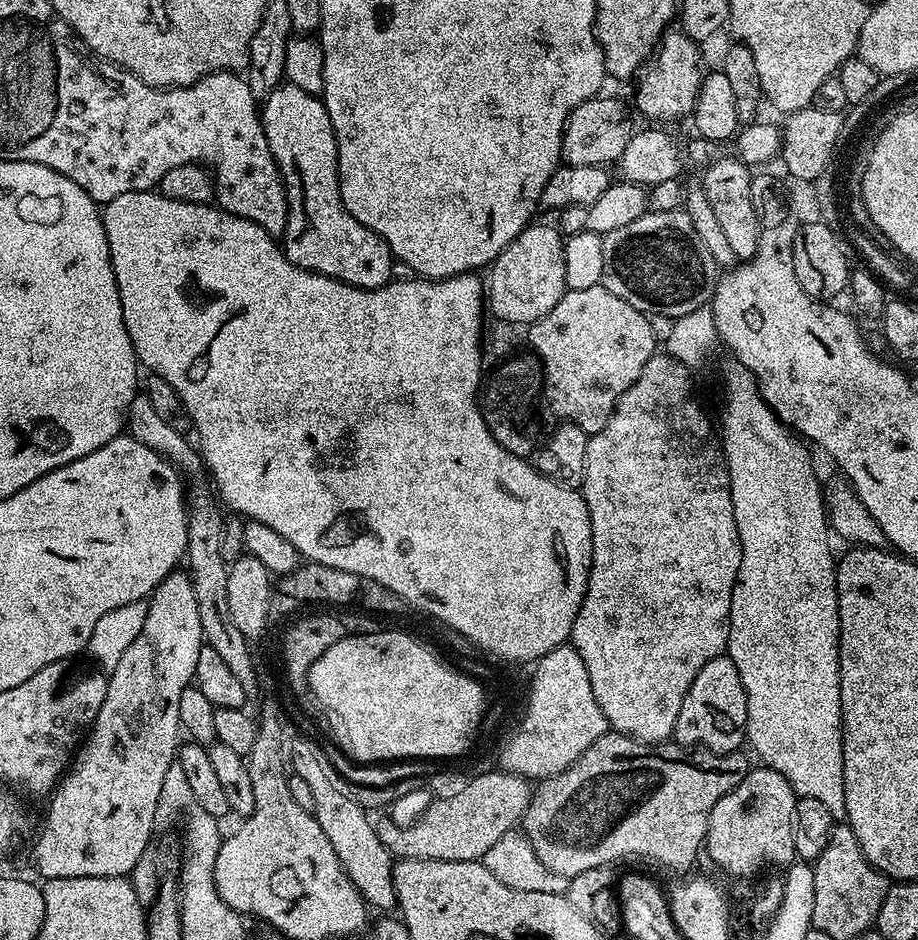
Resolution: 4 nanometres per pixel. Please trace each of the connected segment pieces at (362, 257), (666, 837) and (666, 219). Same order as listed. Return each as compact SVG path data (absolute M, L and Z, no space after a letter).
M282 82L264 99L259 114L266 142L270 142L270 154L274 154L274 162L282 174L288 195L288 221L282 233L284 257L299 268L341 280L355 288L380 288L389 283L394 276L394 257L390 246L377 232L362 226L362 222L358 222L358 218L354 218L350 210L344 208L340 197L338 146L323 99L306 94L306 90L298 90L298 86Z
M607 731L590 750L583 752L570 767L562 770L562 774L552 776L548 780L539 781L535 785L532 793L532 801L528 803L528 808L524 812L522 821L522 831L525 838L534 846L534 854L538 854L539 860L545 866L550 866L550 870L569 878L582 874L582 870L594 870L594 866L616 866L619 860L628 860L631 856L641 856L644 860L657 860L664 868L673 868L676 872L687 873L692 863L696 860L696 855L701 855L708 839L708 823L710 822L710 810L718 806L718 798L730 794L742 778L750 770L750 763L743 756L743 751L737 750L727 754L709 752L707 750L689 750L675 742L661 742L659 744L646 744L642 740L636 740L633 736L624 736L621 732Z
M680 208L653 212L651 210L603 235L602 246L602 287L610 290L610 294L618 294L622 302L630 302L639 312L647 315L666 314L673 317L690 314L690 310L705 307L716 291L718 265L712 261L706 246L702 246L702 238L698 238L698 230L694 230L694 222L690 222L690 214Z

